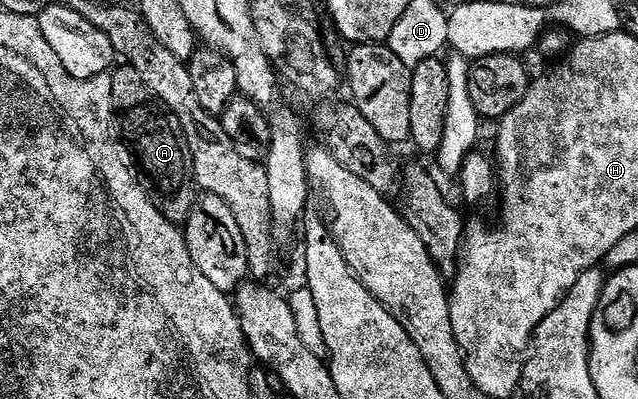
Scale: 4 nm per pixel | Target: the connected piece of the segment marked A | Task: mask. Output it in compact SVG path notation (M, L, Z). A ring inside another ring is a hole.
M131 65L119 66L111 74L113 108L120 133L135 159L141 186L168 222L184 224L199 197L199 187L193 180L193 157L187 136L173 109L151 92L142 74Z

